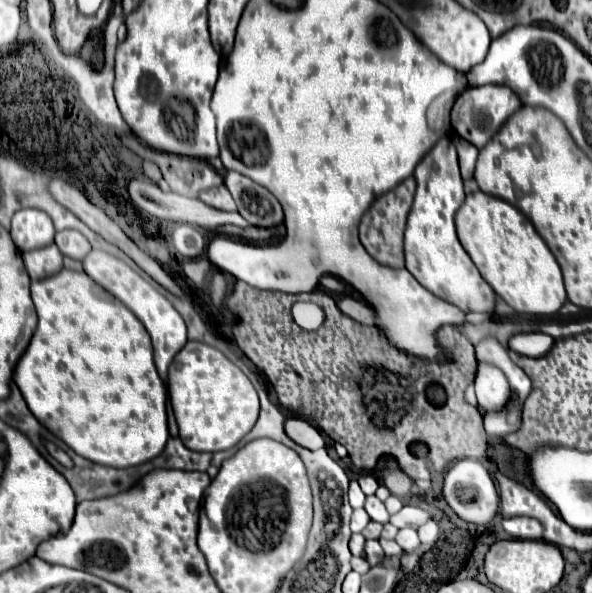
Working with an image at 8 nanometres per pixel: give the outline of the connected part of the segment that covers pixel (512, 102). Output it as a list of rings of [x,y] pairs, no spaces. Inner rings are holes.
[[[489,84],[489,86],[477,86],[477,88],[467,88],[455,102],[453,112],[451,112],[451,126],[457,130],[461,138],[471,142],[477,148],[483,148],[493,134],[521,108],[519,98],[509,90],[509,86],[499,86],[499,84]]]

